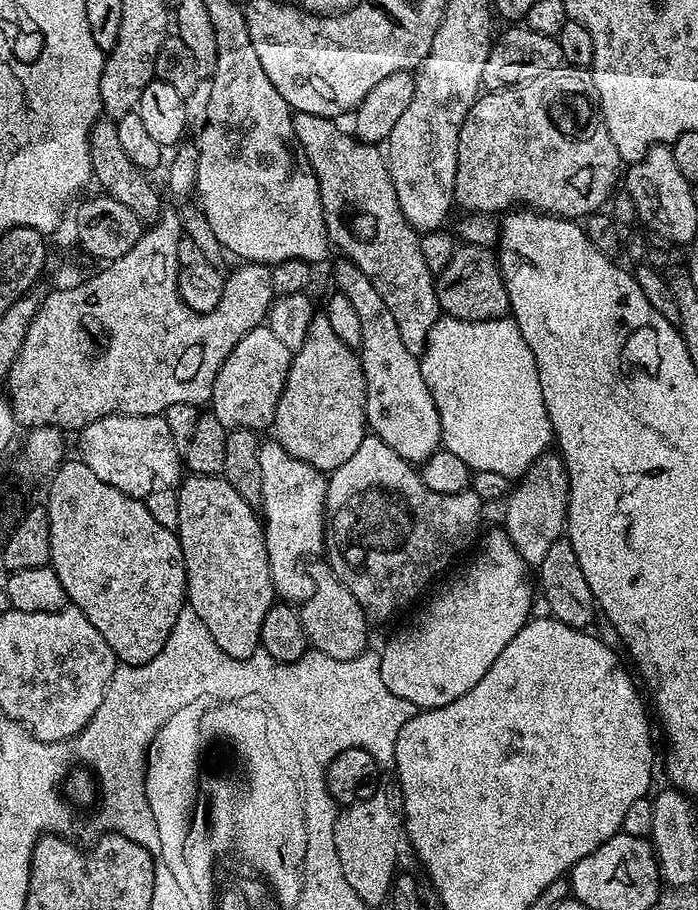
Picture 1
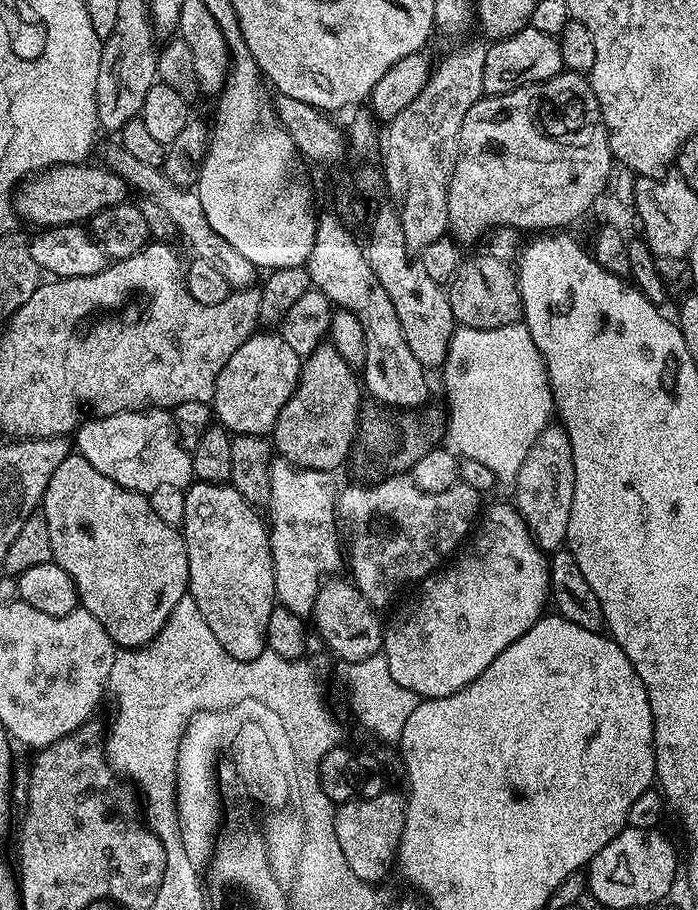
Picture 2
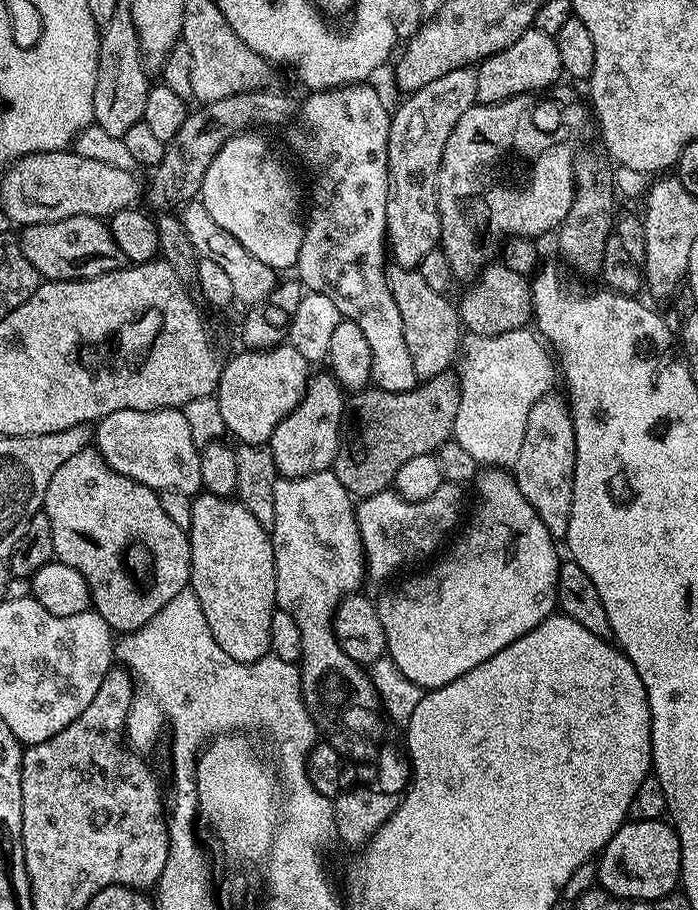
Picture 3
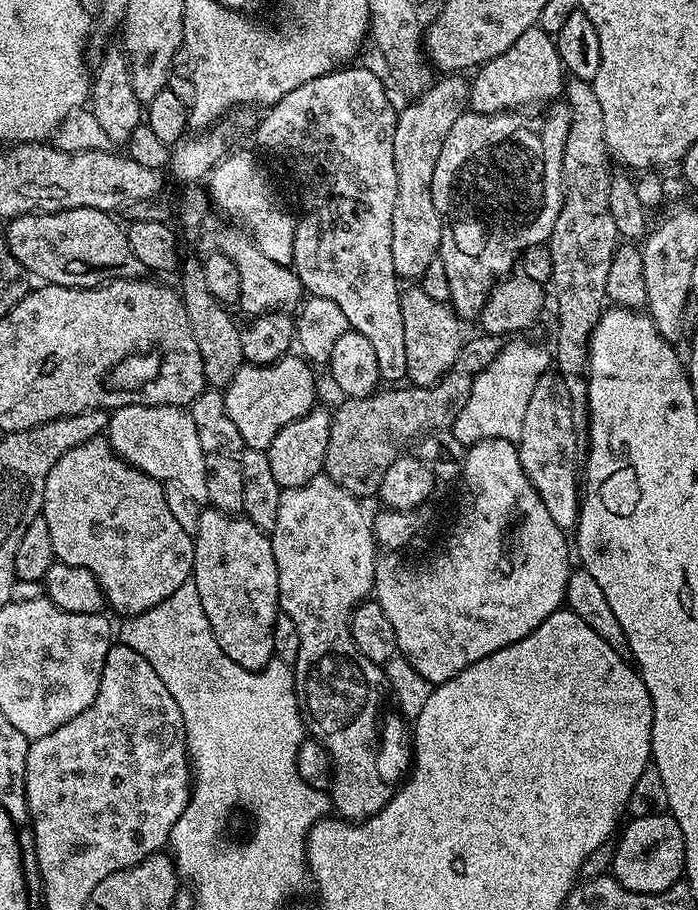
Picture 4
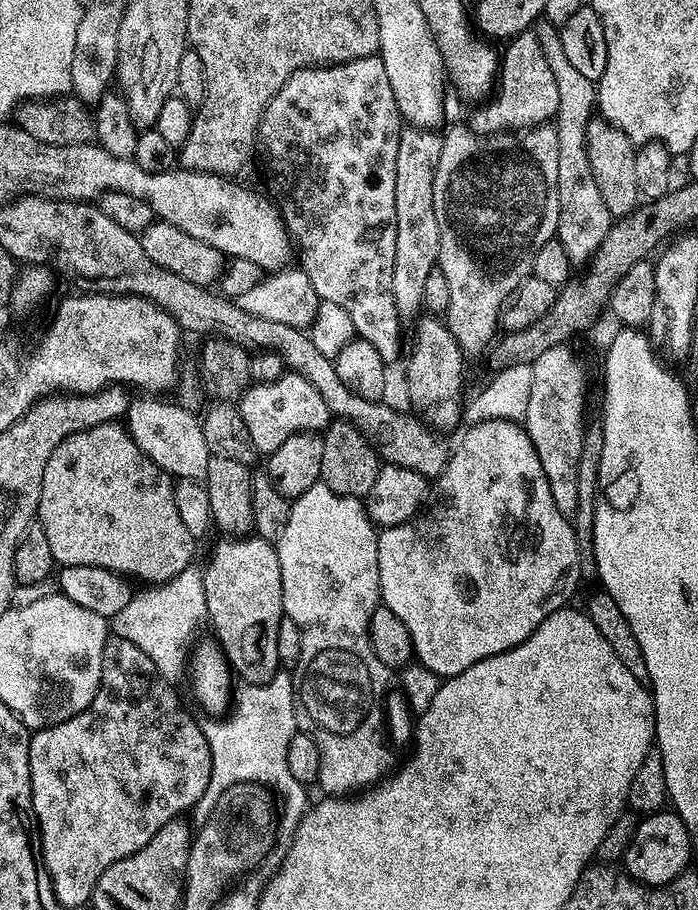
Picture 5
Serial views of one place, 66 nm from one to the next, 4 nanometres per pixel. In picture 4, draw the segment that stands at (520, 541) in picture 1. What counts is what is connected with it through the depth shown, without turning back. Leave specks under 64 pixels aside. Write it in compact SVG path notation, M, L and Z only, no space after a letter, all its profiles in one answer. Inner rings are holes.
M545 374L538 386L534 386L534 394L530 394L530 402L526 402L518 447L522 470L538 492L538 498L542 498L545 503L550 518L554 518L554 522L558 522L562 529L575 529L582 492L578 487L572 403L568 397L568 388L559 375Z

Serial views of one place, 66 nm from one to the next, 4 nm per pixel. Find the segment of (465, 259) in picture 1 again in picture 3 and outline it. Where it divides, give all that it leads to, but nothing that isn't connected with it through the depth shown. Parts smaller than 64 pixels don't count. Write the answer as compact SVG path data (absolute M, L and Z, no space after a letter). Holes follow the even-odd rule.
M503 262L487 264L465 288L468 289L458 299L458 311L461 325L473 336L506 334L525 327L533 319L529 277L514 274Z

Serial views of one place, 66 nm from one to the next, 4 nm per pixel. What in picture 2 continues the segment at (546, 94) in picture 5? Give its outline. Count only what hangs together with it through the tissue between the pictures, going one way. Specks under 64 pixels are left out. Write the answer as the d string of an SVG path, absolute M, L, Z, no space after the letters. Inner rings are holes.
M529 26L518 34L507 36L505 40L487 45L482 66L482 86L487 95L501 96L513 88L523 88L525 84L542 84L558 75L563 68L559 39Z

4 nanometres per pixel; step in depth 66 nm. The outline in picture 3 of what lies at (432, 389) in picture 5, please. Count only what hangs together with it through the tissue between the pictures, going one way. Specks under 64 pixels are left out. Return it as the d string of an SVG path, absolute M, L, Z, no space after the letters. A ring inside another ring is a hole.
M392 266L387 269L387 274L390 294L394 294L398 314L402 314L402 334L406 334L406 346L410 349L410 359L414 362L417 377L425 381L449 371L462 343L462 325L457 305L453 301L451 304L445 293L430 290L429 284L415 268Z

